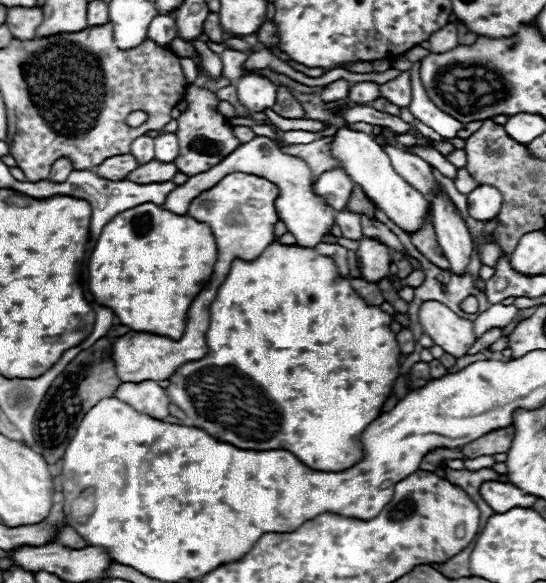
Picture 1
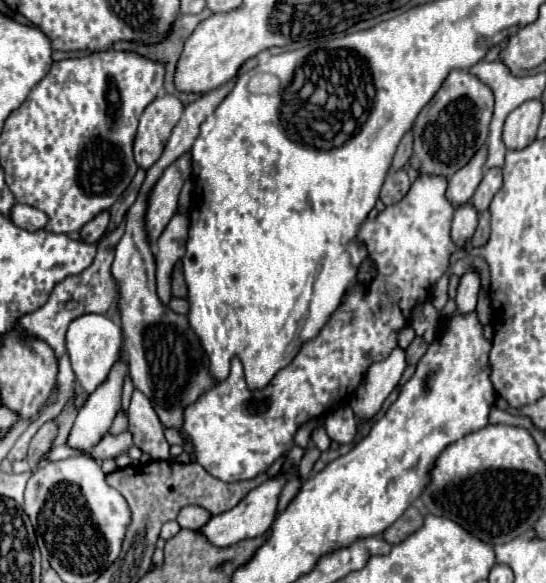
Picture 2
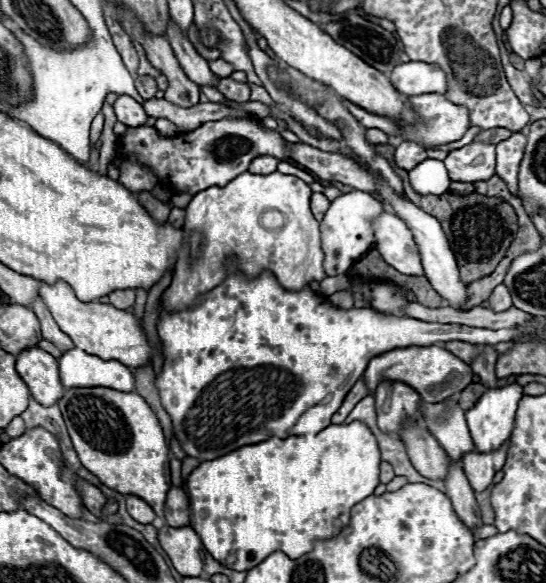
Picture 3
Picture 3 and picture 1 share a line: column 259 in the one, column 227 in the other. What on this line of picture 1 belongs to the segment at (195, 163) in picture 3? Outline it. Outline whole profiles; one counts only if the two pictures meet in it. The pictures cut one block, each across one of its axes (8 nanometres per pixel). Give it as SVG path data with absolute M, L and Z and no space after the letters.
M190 84L186 88L184 102L188 104L188 108L178 116L176 136L180 140L180 152L174 160L174 164L182 174L192 178L192 176L206 172L208 168L220 164L220 160L224 160L230 152L234 152L240 146L240 140L236 140L236 136L232 134L232 126L216 110L220 100L216 98L214 92L210 92L208 88L200 88L196 84Z

